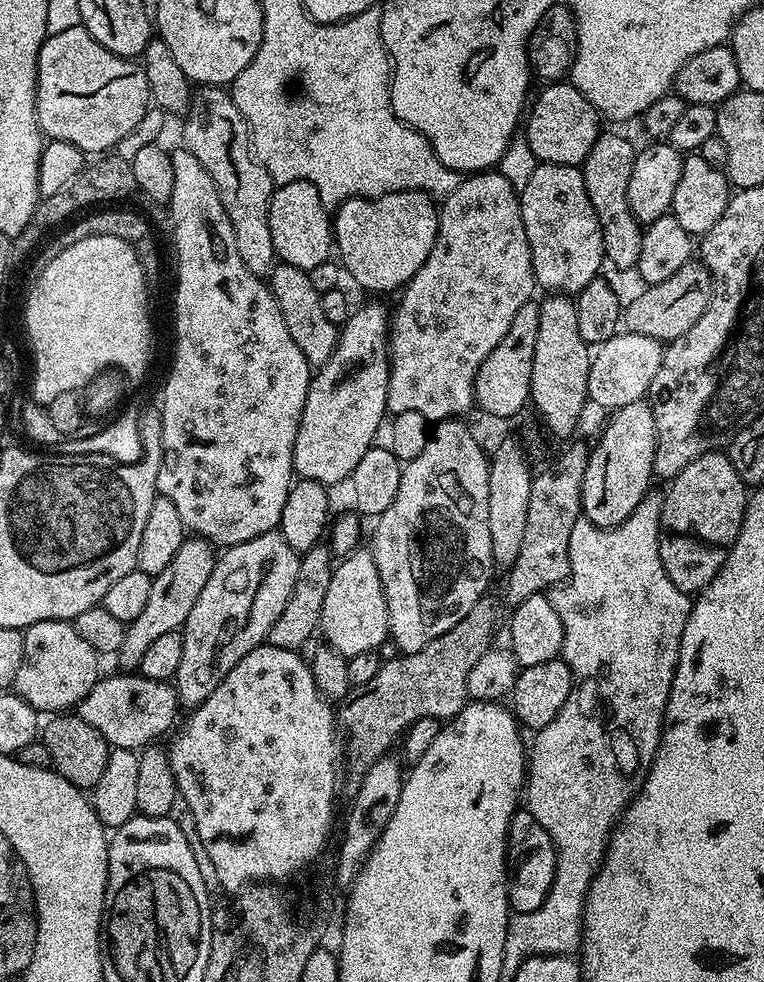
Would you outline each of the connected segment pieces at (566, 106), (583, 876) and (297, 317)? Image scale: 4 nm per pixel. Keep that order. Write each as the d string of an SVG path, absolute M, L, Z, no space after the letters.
M552 82L526 112L526 139L537 161L545 164L583 165L594 142L602 134L602 117L571 82Z
M656 490L649 491L642 498L642 502L618 526L613 528L600 528L589 520L581 518L574 522L574 530L570 534L570 562L572 571L563 586L557 587L551 593L550 599L554 610L558 610L558 618L562 618L564 627L564 646L562 659L570 666L574 687L566 706L558 710L554 722L550 722L545 728L535 733L536 741L530 744L530 755L526 760L526 810L542 822L542 830L550 834L550 838L556 847L556 873L554 882L546 894L546 902L538 906L538 910L532 912L532 926L530 934L534 934L534 944L540 944L538 956L572 956L581 947L584 935L584 899L588 897L588 887L596 877L596 871L604 862L604 851L608 849L608 838L612 835L619 819L624 815L625 808L632 803L632 799L639 793L641 786L652 765L652 759L656 757L656 751L660 745L660 733L664 726L664 711L668 705L668 695L672 679L678 666L678 654L682 634L686 630L688 615L692 612L692 600L689 593L678 590L674 582L670 582L664 576L664 567L660 557L660 508L664 505L663 495Z
M277 263L270 273L272 297L278 302L278 310L282 310L282 322L286 322L286 330L290 330L290 338L298 350L308 359L309 365L327 364L336 349L338 326L326 318L322 311L320 292L314 290L309 273L303 272L298 266Z

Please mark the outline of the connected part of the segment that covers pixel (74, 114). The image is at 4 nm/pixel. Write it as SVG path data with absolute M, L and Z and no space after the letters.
M82 26L45 39L36 63L36 120L48 140L70 142L86 154L104 154L149 110L147 76L135 59L106 50Z

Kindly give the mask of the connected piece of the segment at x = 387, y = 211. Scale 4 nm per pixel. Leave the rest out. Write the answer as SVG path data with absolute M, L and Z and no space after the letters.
M396 191L381 196L355 196L343 201L335 209L332 220L334 248L338 256L340 252L338 260L343 271L352 275L354 283L372 292L390 292L396 288L401 289L412 280L422 262L426 262L437 240L439 209L437 203L433 203L432 200L429 192Z

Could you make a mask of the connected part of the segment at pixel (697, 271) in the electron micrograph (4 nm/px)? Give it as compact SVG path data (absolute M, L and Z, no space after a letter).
M693 258L686 266L682 266L682 270L670 274L666 282L647 285L645 292L623 309L623 327L634 334L642 334L661 342L683 340L690 326L702 318L711 293L712 276L708 273L708 267Z

